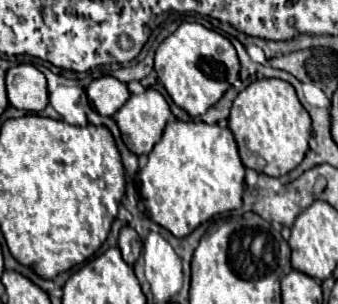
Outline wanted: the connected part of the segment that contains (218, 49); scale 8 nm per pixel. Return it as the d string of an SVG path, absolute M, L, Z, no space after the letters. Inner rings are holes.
M183 21L155 51L155 71L169 97L191 117L203 115L239 79L239 59L231 41L201 23Z

